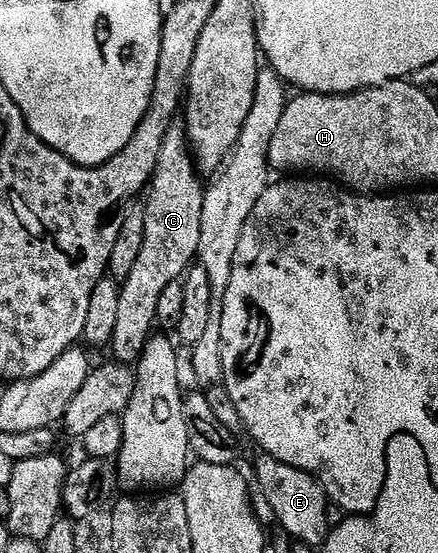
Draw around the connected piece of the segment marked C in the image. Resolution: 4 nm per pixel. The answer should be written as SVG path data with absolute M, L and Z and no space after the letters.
M185 124L170 125L168 135L164 135L164 147L160 147L158 166L148 186L150 198L144 202L144 247L140 247L140 259L136 259L132 275L124 278L120 285L120 311L116 311L112 338L115 362L134 363L142 356L155 332L154 320L158 317L158 308L161 305L163 308L170 285L195 264L206 198L201 179Z

